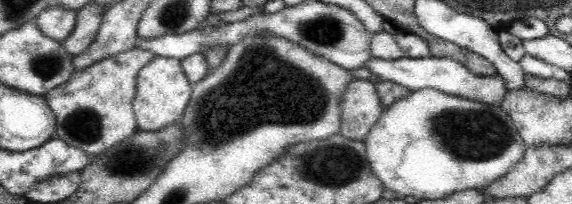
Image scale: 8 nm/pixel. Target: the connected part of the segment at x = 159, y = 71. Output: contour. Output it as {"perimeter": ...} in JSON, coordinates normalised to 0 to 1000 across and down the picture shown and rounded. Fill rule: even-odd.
{"perimeter":[[[269,275],[240,358],[236,441],[231,515],[240,618],[247,642],[264,647],[281,637],[315,588],[330,500],[336,412],[320,343],[316,289]]]}

